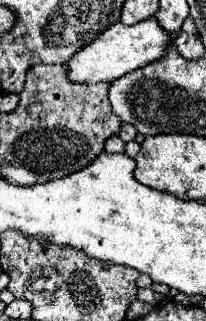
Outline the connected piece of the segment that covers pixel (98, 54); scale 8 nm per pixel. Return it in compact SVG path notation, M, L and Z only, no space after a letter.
M156 17L144 19L136 25L116 23L110 29L106 29L96 41L86 45L80 53L76 53L76 57L68 61L68 77L80 83L114 81L116 77L122 77L124 73L130 73L138 67L146 67L148 63L162 59L170 43L168 39L170 39L168 31L158 23Z

